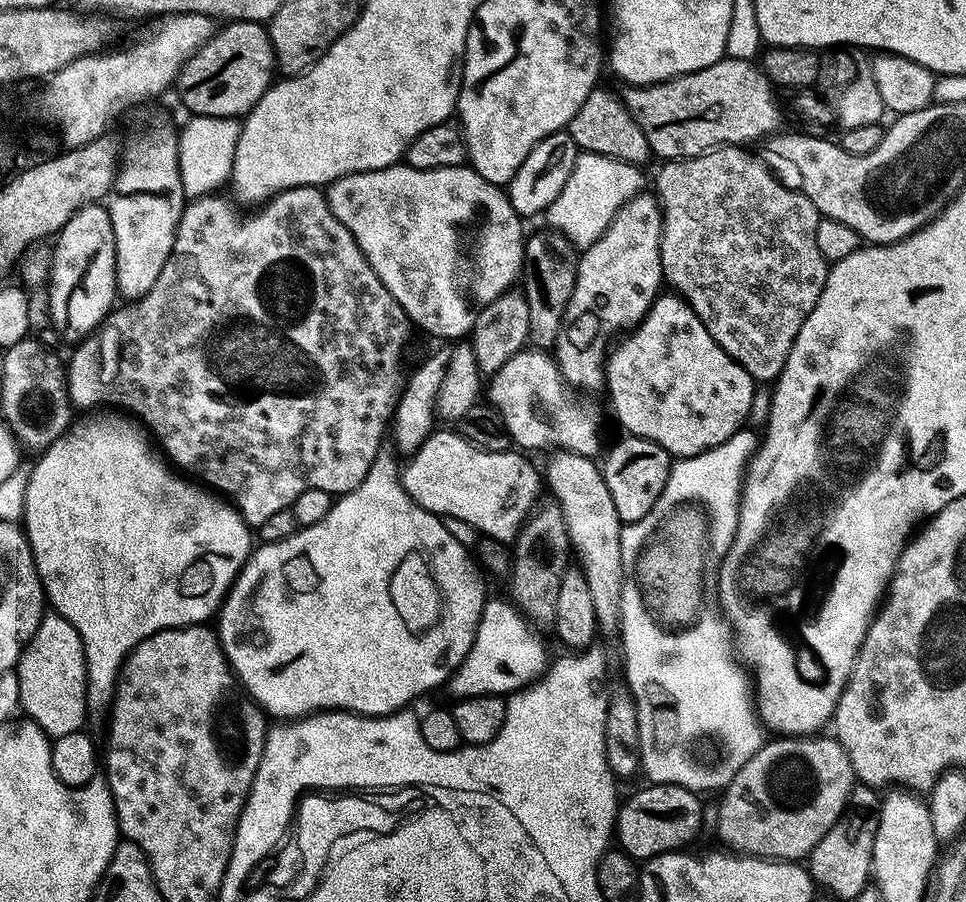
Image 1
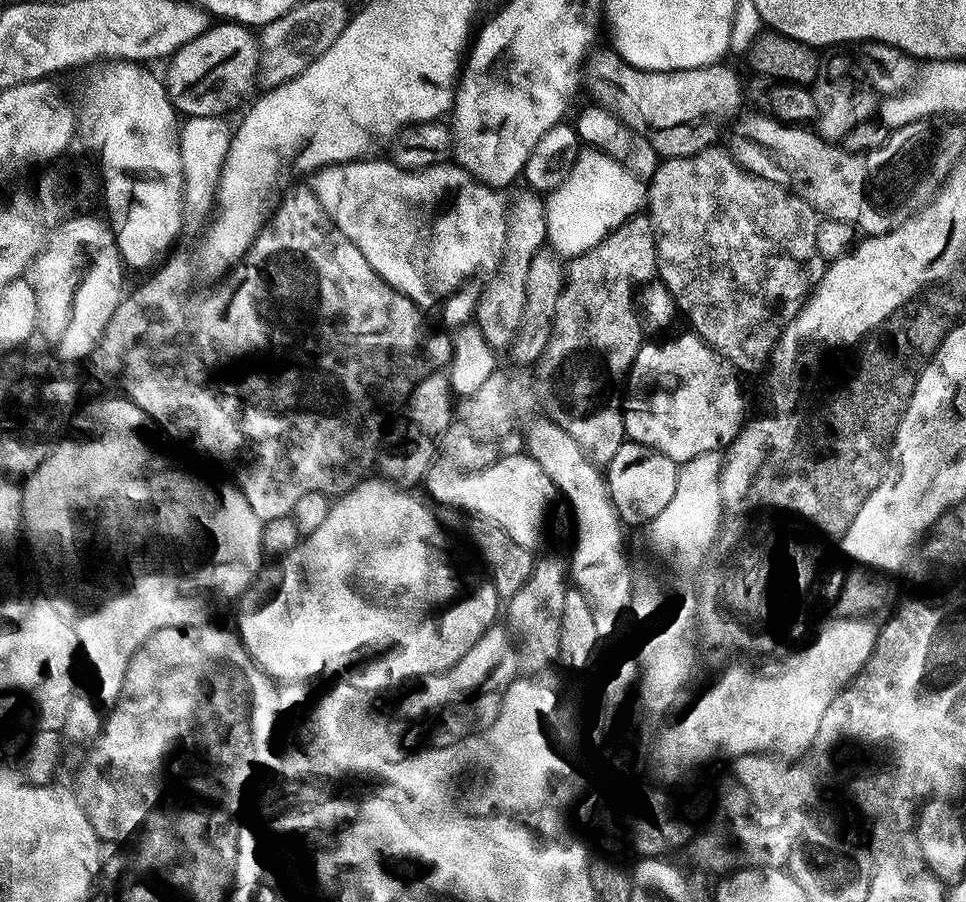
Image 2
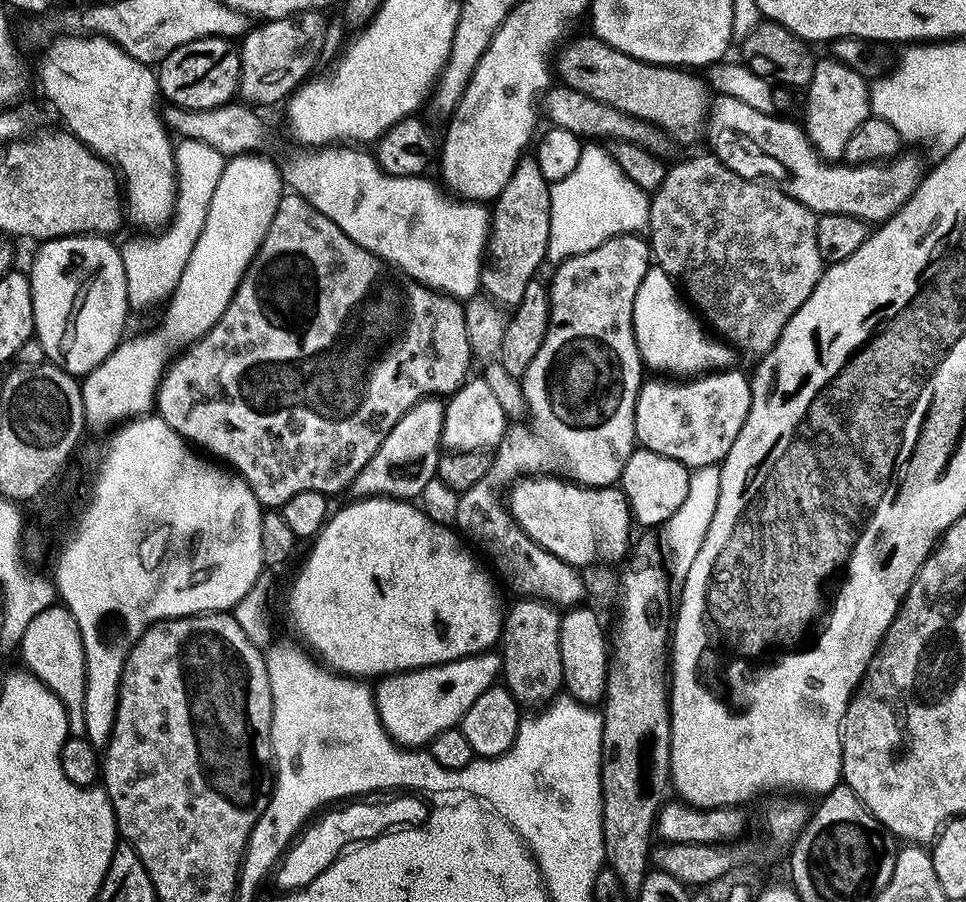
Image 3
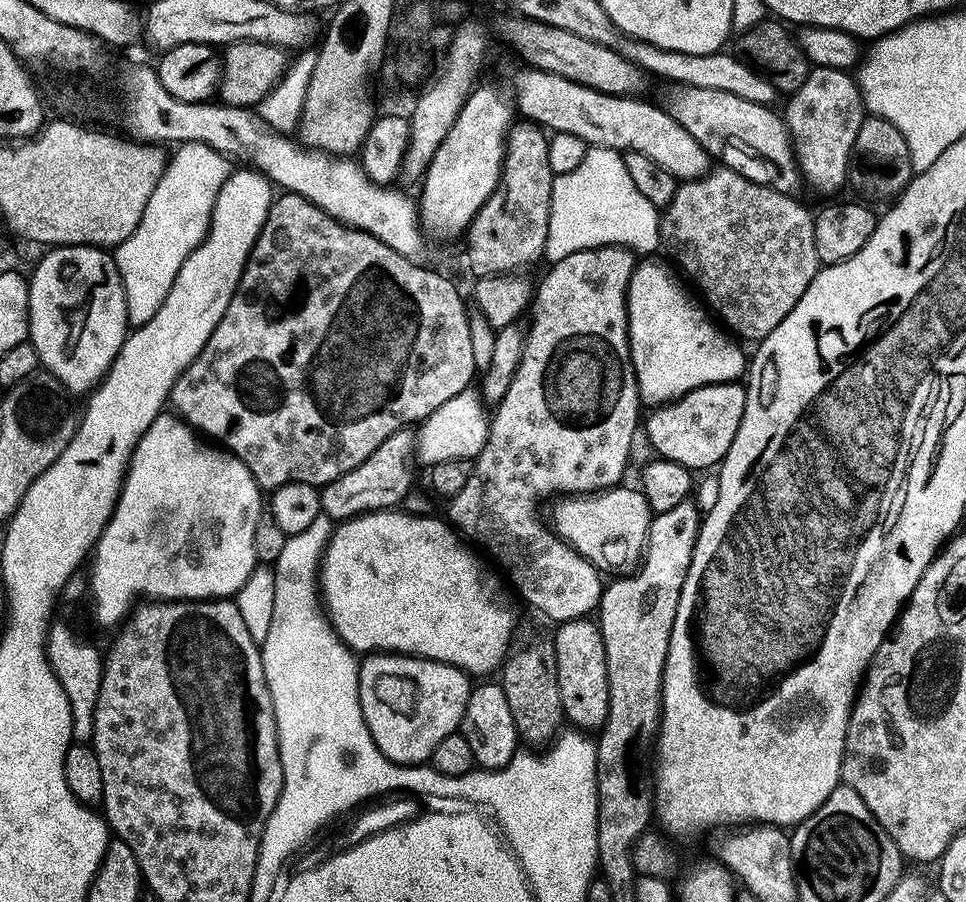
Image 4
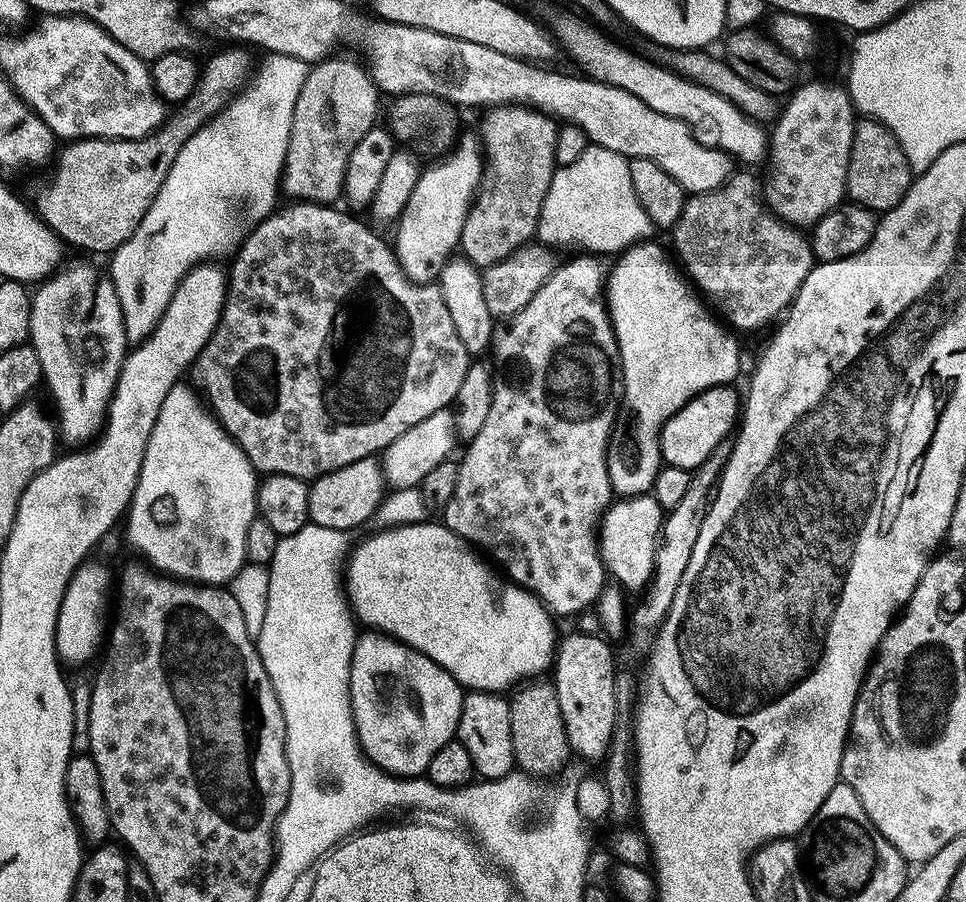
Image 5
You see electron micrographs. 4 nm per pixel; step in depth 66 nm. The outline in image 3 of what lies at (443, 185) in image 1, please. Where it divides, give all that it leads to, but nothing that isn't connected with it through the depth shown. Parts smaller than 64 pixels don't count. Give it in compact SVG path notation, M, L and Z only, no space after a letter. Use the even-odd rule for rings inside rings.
M316 146L311 150L296 150L284 161L279 161L280 175L287 187L297 196L301 196L314 210L326 214L342 234L346 234L358 246L370 250L379 256L385 264L395 266L410 280L417 280L419 284L425 284L428 288L435 288L437 292L457 298L467 298L477 295L480 288L480 273L476 271L486 260L488 247L488 234L490 231L490 212L483 203L474 200L465 200L449 194L439 183L427 180L427 175L418 176L391 176L380 169L380 163L376 161L371 151L361 150L356 146ZM432 224L441 228L444 232L456 236L460 232L460 244L452 240L441 248L432 252ZM468 271L468 280L461 284L451 284L448 280L436 282L432 272L441 272L452 280L460 280Z

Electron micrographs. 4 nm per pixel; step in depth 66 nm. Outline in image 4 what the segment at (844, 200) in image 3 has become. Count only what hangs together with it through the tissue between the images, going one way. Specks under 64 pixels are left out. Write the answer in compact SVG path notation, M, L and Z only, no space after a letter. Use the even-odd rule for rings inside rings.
M677 84L669 89L666 110L688 131L694 142L706 149L713 161L723 162L727 167L735 168L747 180L756 180L779 192L792 194L797 191L796 183L801 183L802 177L792 151L792 137L788 134L783 115L775 107L746 102L746 98L738 98L738 94L726 94L726 90L702 90L702 86L689 84Z

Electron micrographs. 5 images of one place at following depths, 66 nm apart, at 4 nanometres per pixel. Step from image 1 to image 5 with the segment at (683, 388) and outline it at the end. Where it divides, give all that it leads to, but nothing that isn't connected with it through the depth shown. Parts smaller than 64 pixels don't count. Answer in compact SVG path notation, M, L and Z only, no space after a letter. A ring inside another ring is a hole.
M732 386L708 388L667 420L660 432L660 454L667 467L695 470L714 454L718 445L729 439L728 435L733 435L742 412L741 393L739 396L734 389Z

